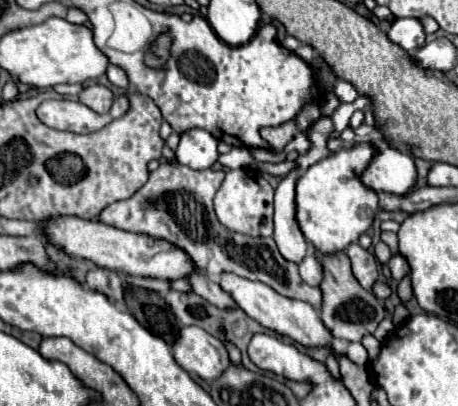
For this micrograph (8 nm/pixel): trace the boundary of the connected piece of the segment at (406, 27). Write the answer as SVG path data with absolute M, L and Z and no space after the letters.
M403 17L403 19L395 19L391 29L387 31L389 39L397 45L401 45L407 53L417 51L421 45L425 45L425 29L421 25L419 19L413 17Z

